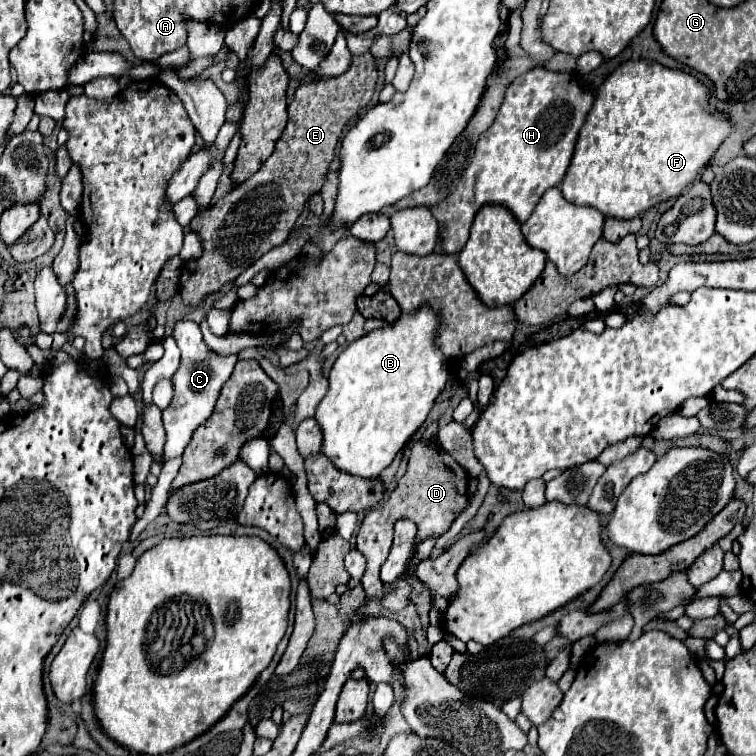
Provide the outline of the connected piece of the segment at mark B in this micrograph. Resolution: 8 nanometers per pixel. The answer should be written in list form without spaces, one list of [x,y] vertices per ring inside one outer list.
[[[422,306],[414,314],[402,314],[392,326],[372,330],[348,344],[328,374],[328,392],[316,406],[316,422],[322,430],[322,454],[346,474],[376,478],[392,464],[396,454],[406,446],[410,436],[422,426],[434,406],[436,396],[444,390],[448,372],[444,356],[434,344],[438,332],[438,316],[432,308]]]

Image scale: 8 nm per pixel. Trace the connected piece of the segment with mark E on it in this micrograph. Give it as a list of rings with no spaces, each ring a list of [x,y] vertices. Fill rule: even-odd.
[[[368,52],[354,56],[344,74],[300,86],[296,90],[294,100],[288,104],[286,130],[276,142],[272,156],[254,176],[232,188],[202,214],[200,236],[206,252],[200,260],[196,260],[196,268],[182,268],[180,296],[184,304],[200,304],[210,292],[220,290],[226,282],[234,282],[234,278],[238,278],[248,264],[258,260],[270,248],[288,240],[288,234],[294,228],[304,204],[322,188],[324,174],[334,158],[340,134],[344,132],[346,124],[358,116],[358,110],[370,102],[376,80],[376,58]]]

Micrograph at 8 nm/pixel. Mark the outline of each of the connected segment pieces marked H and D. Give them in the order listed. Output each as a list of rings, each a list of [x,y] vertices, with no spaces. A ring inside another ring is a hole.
[[[534,68],[522,76],[518,76],[508,92],[506,98],[500,106],[500,112],[494,120],[494,124],[480,136],[476,144],[474,158],[466,172],[462,174],[456,190],[442,200],[442,204],[436,204],[432,210],[434,218],[440,224],[440,242],[442,250],[446,254],[460,254],[468,240],[468,232],[472,226],[472,220],[476,212],[486,206],[486,204],[500,204],[512,212],[512,216],[522,224],[530,218],[532,210],[536,208],[538,200],[548,188],[554,188],[562,182],[568,164],[572,160],[576,136],[586,120],[586,114],[594,102],[594,94],[584,92],[578,84],[578,80],[572,74],[562,74],[562,72],[552,72],[546,68]]]
[[[416,442],[410,450],[406,474],[400,478],[396,490],[390,494],[390,498],[386,502],[368,510],[368,514],[364,516],[364,520],[358,528],[358,536],[356,536],[358,546],[356,548],[368,560],[364,576],[362,576],[366,600],[382,594],[384,582],[380,580],[380,566],[388,558],[396,520],[400,520],[400,518],[414,520],[418,524],[418,544],[420,544],[420,542],[424,542],[424,538],[428,538],[432,534],[444,534],[452,526],[456,516],[466,508],[466,504],[468,504],[466,482],[464,482],[464,478],[460,478],[460,474],[456,476],[448,466],[458,466],[458,464],[450,458],[448,452],[444,452],[440,448],[440,444],[434,442],[434,444],[426,446],[422,442]],[[460,484],[464,484],[462,490],[460,490]]]

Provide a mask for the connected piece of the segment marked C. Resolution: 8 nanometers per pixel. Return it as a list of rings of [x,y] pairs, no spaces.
[[[192,320],[176,322],[172,336],[178,342],[178,348],[182,350],[182,358],[180,358],[178,370],[172,376],[174,398],[168,404],[168,408],[162,412],[162,420],[164,420],[164,428],[166,428],[166,446],[164,446],[166,460],[180,456],[184,452],[186,444],[190,444],[190,440],[192,440],[194,432],[200,428],[200,424],[204,424],[212,416],[216,400],[222,390],[222,384],[230,378],[234,364],[238,362],[236,354],[232,354],[228,358],[220,358],[218,354],[212,354],[212,350],[204,344],[200,326]]]

